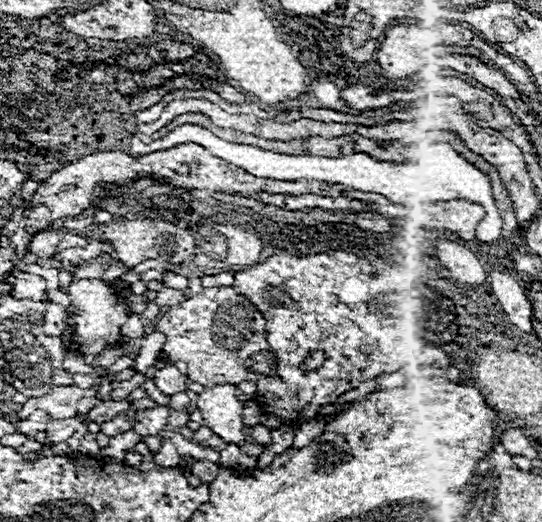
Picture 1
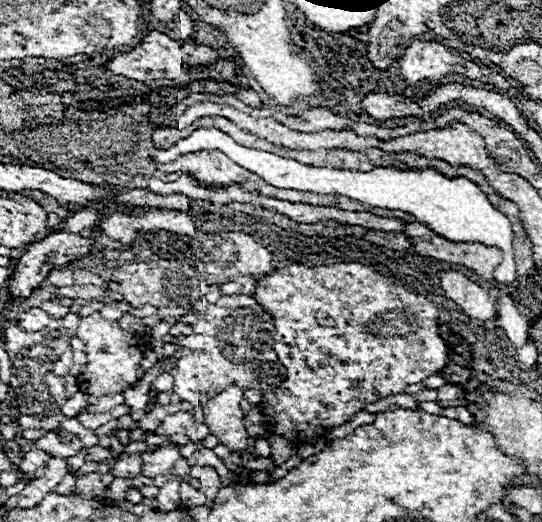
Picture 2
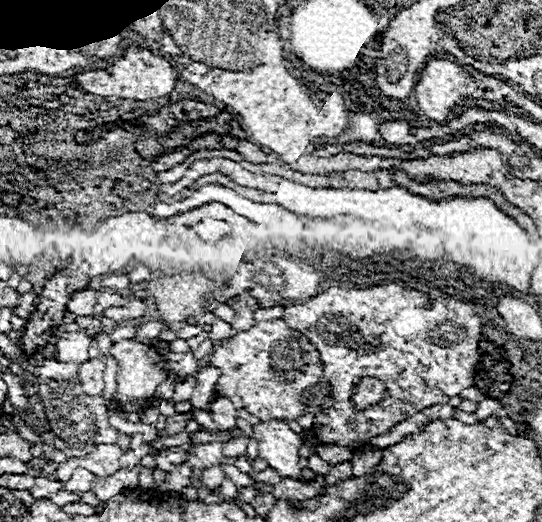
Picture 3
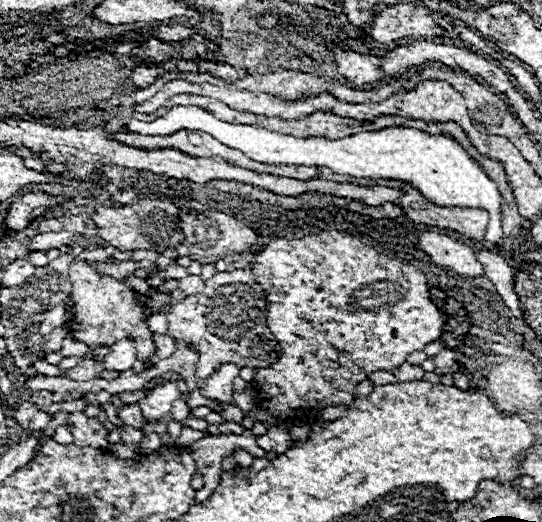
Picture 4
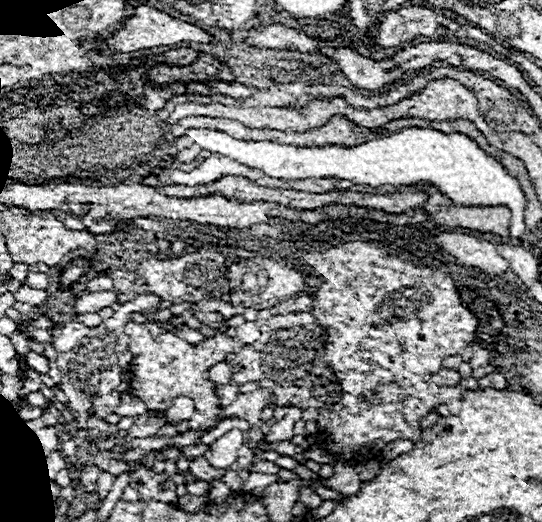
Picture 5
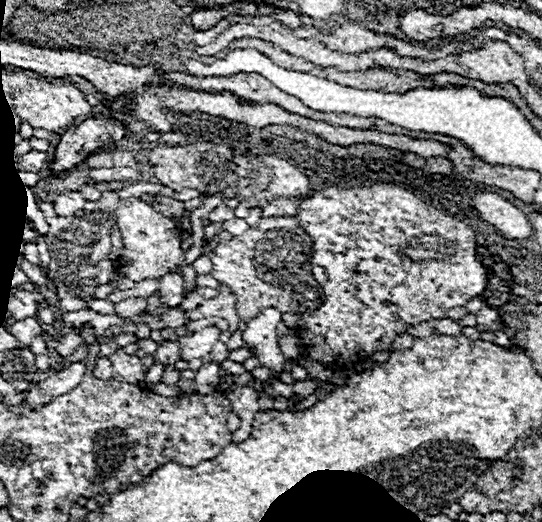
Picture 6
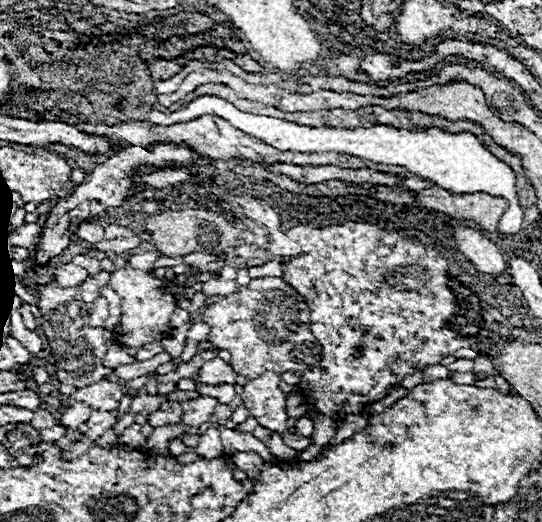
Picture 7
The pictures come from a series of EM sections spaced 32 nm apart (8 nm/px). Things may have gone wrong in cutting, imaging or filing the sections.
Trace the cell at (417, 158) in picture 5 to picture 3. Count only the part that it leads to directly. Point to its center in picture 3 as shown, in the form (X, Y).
(475, 229)

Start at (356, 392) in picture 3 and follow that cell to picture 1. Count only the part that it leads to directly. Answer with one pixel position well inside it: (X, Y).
(314, 361)

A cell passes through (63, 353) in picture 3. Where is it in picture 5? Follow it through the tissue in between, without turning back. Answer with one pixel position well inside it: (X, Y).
(68, 338)

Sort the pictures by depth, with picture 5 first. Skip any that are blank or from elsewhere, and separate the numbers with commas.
5, 4, 6, 2, 7, 1, 3

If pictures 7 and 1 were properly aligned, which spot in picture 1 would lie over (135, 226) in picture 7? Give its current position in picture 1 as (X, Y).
(91, 234)

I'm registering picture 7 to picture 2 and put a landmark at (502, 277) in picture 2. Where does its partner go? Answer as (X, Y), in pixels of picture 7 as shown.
(510, 225)

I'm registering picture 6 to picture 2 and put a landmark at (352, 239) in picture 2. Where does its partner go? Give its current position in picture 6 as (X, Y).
(390, 163)

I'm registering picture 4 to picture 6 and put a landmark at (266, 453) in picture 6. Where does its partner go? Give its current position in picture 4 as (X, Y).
(231, 509)

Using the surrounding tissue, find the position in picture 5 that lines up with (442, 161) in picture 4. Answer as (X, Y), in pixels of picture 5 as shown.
(459, 163)

